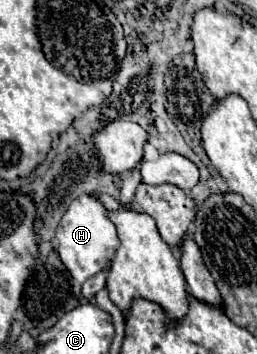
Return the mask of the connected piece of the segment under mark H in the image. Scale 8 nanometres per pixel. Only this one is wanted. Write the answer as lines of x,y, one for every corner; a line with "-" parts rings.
80,195
78,199
74,199
56,229
56,249
62,263
72,275
72,291
76,297
80,297
82,283
88,277
112,265
118,247
120,247
120,239
116,235
116,227
108,219
108,209
100,203
98,195

